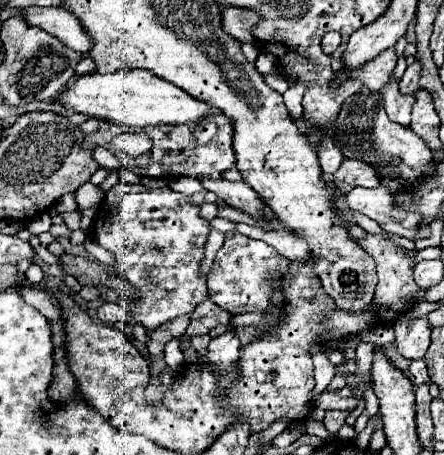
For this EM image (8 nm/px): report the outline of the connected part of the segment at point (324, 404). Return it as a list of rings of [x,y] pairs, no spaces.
[[[324,391],[314,402],[323,410],[353,410],[357,406],[357,398],[343,398],[335,391]]]

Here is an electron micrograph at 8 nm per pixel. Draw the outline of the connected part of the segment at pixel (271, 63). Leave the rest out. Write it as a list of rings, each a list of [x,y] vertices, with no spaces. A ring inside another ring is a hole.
[[[261,52],[255,60],[255,68],[259,70],[259,74],[273,74],[275,68],[277,68],[277,58],[273,54],[267,54],[267,52]]]

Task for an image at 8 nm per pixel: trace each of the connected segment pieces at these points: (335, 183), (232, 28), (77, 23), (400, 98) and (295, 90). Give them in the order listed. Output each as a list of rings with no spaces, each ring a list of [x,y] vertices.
[[[345,158],[339,170],[331,176],[331,186],[339,194],[349,194],[353,188],[375,188],[379,186],[377,172],[359,160],[349,160]]]
[[[225,8],[223,12],[223,30],[237,42],[249,42],[253,40],[251,36],[251,26],[257,24],[257,16],[253,12],[247,12],[245,8]]]
[[[27,8],[25,20],[31,26],[39,26],[45,32],[57,36],[65,46],[77,52],[89,52],[93,48],[93,40],[83,30],[81,20],[65,8]]]
[[[389,80],[387,86],[383,88],[385,112],[387,112],[387,116],[393,122],[409,128],[411,126],[411,104],[413,104],[413,96],[403,96],[397,86],[399,86],[397,80]]]
[[[297,82],[295,86],[291,86],[283,98],[285,98],[285,106],[287,106],[287,112],[293,120],[297,118],[303,118],[303,106],[301,106],[301,100],[303,100],[303,94],[305,94],[305,84]]]

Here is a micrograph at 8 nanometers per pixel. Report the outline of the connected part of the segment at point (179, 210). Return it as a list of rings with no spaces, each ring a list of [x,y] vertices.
[[[115,184],[99,206],[91,230],[93,240],[115,254],[116,275],[129,278],[139,290],[139,302],[131,304],[131,318],[153,330],[181,314],[191,314],[207,300],[205,274],[199,270],[205,258],[209,222],[199,216],[199,206],[189,196],[165,188],[145,188],[141,184]]]

